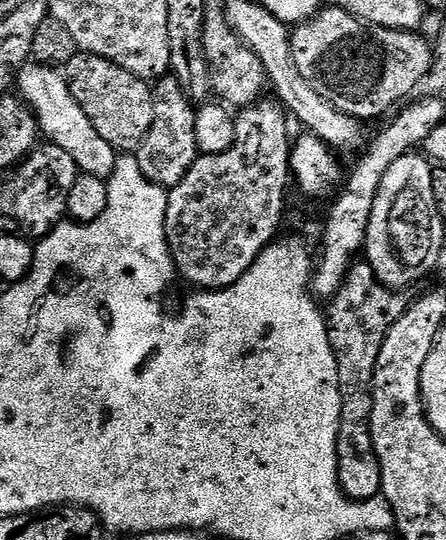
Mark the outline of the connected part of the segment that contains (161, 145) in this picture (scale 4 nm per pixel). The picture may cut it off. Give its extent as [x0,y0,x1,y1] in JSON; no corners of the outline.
[138,74,196,190]

